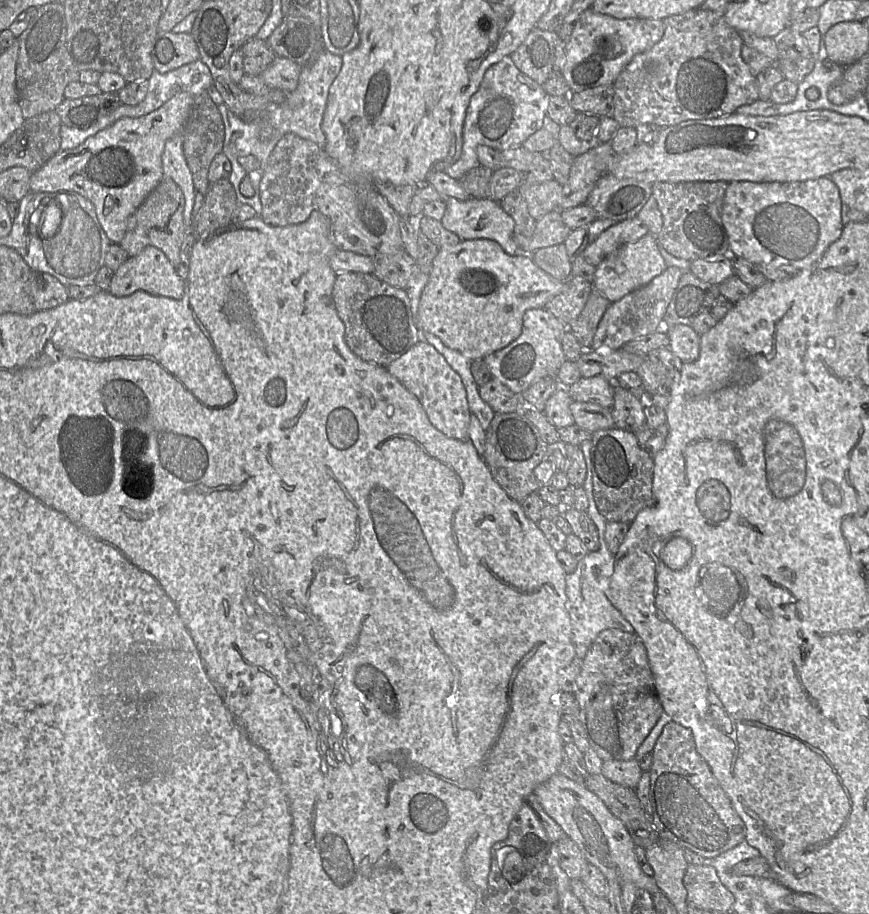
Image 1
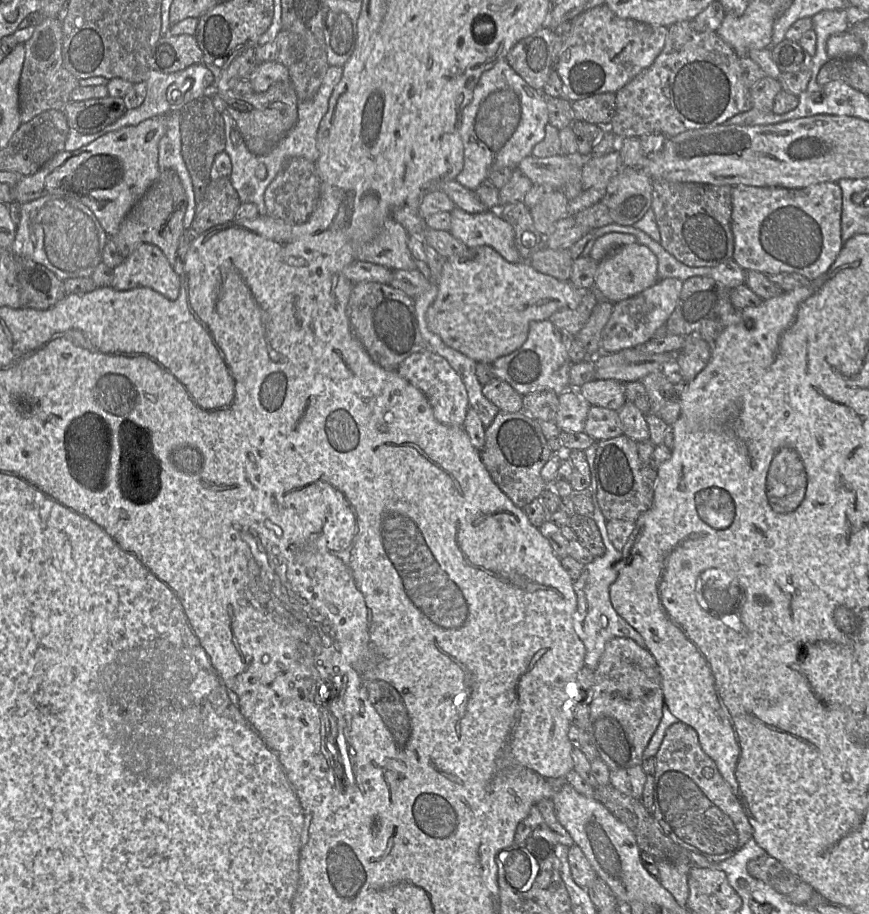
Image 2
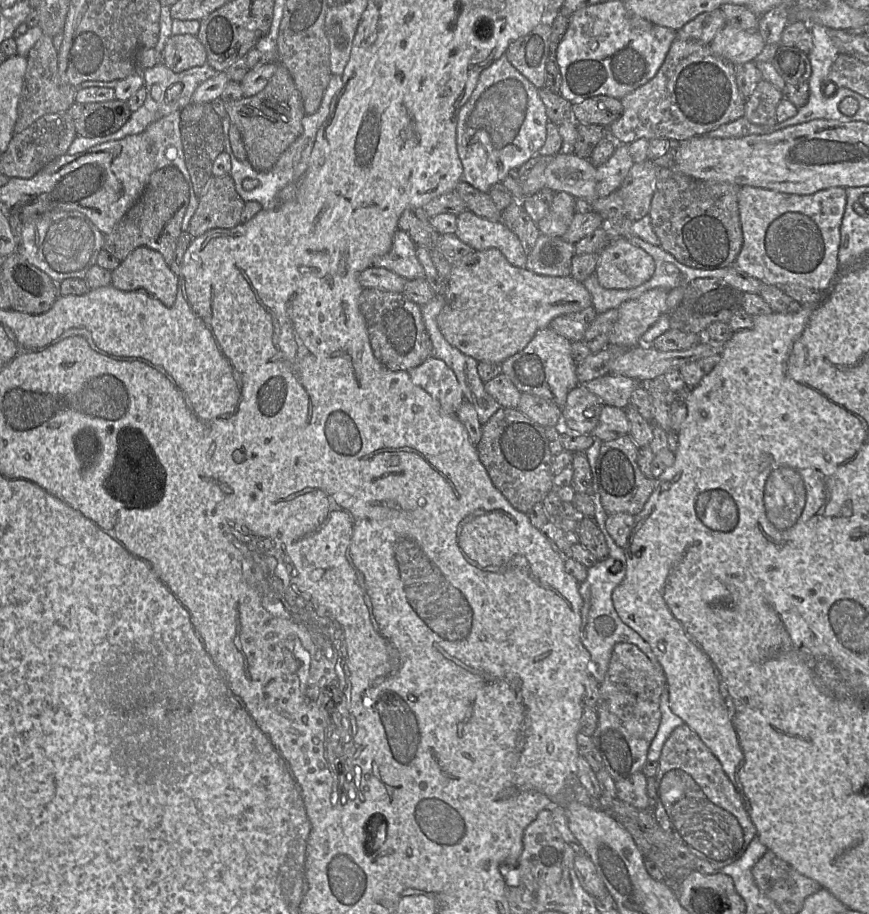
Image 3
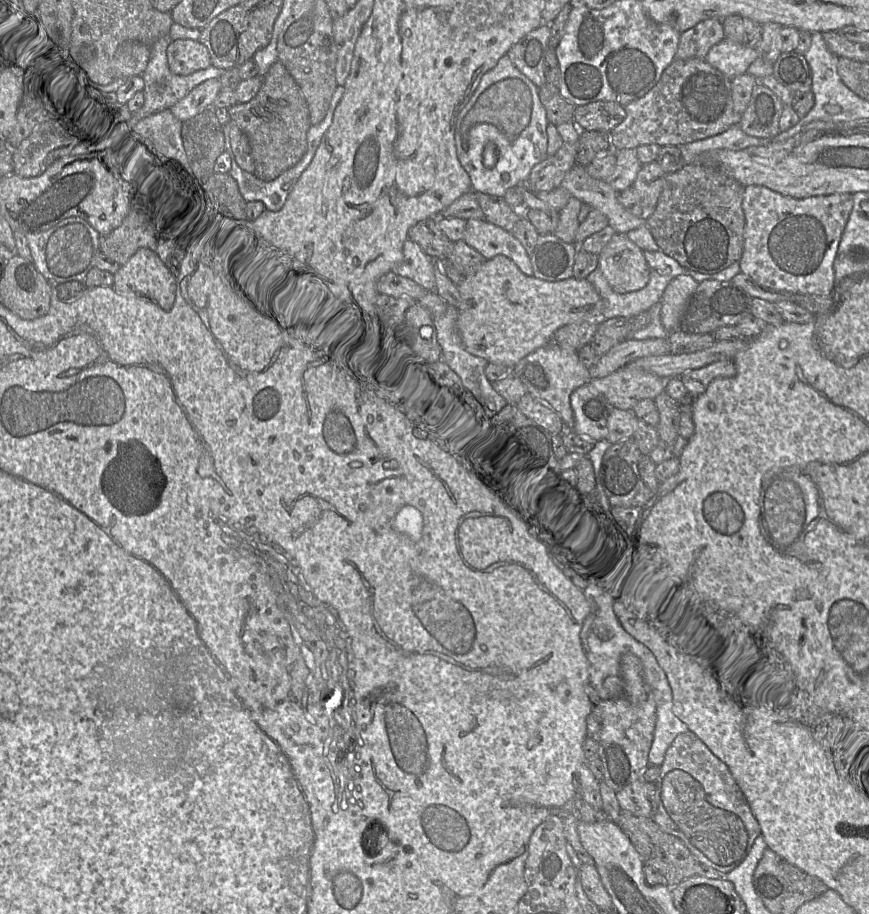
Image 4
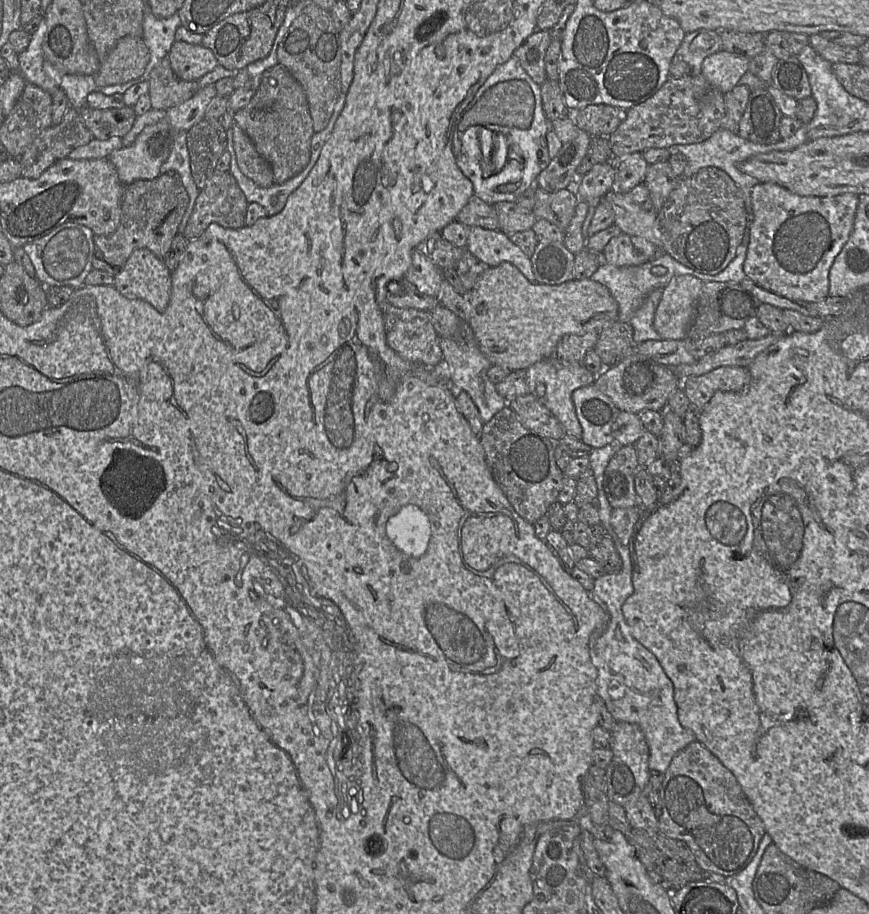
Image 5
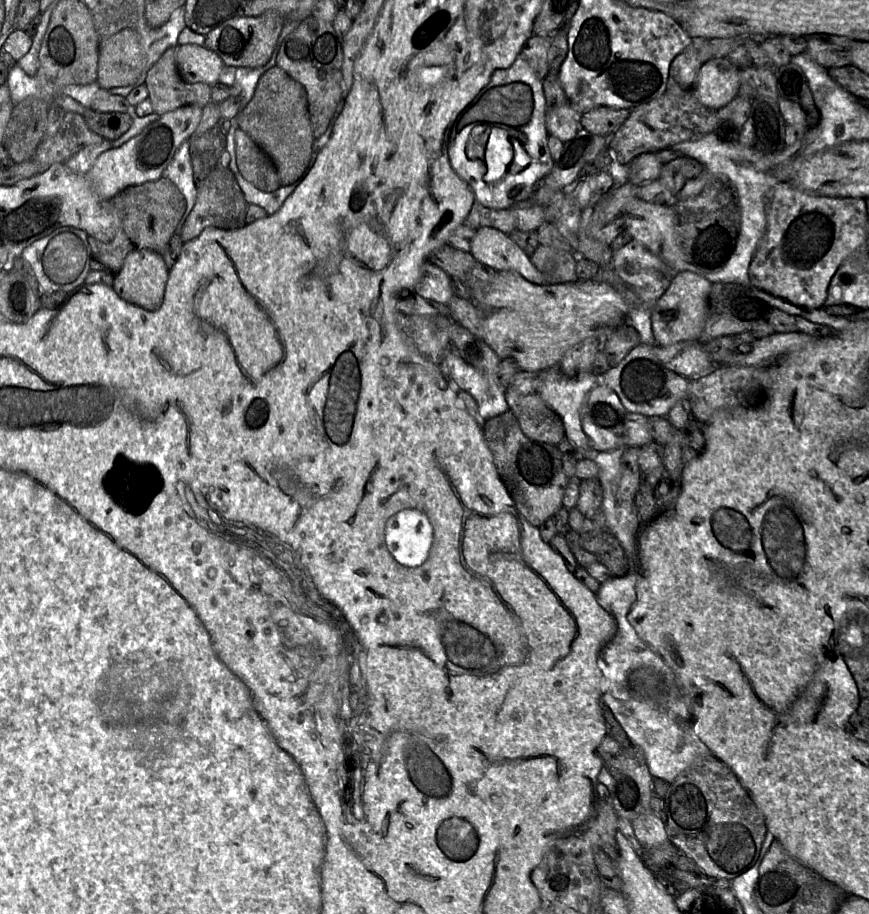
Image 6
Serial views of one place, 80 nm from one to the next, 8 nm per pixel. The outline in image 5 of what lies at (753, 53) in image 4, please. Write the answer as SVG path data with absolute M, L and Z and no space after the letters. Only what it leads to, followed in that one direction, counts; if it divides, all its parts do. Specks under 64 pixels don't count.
M720 50L704 59L702 74L709 83L725 94L739 84L749 65L749 58Z

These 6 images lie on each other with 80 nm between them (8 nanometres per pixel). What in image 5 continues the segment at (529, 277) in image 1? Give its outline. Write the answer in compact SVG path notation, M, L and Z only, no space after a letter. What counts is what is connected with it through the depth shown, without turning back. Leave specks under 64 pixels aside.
M509 262L489 267L463 297L471 305L468 325L475 335L479 349L493 365L510 371L526 370L539 361L553 357L557 344L564 335L600 333L603 328L618 321L618 303L599 282L573 279L559 285L532 283Z

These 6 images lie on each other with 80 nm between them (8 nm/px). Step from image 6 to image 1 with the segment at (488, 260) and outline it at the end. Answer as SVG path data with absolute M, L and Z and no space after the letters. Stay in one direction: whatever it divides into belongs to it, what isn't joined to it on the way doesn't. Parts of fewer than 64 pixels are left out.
M449 197L443 200L446 210L440 222L443 227L455 233L461 240L490 239L497 242L509 255L519 253L519 247L514 238L514 220L503 210L500 203L489 198L474 197L466 200Z

